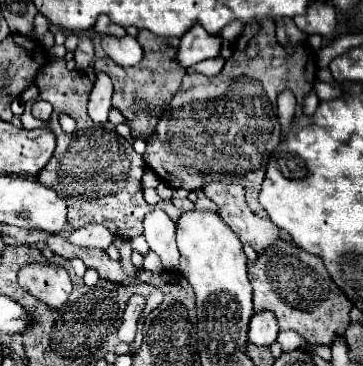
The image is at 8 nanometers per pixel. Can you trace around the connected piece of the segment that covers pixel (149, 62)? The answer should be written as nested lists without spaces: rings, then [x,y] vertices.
[[[140,30],[140,34],[136,38],[138,38],[138,42],[144,50],[144,58],[142,58],[140,64],[130,66],[130,68],[122,68],[112,58],[104,56],[104,58],[94,62],[94,68],[106,72],[112,78],[112,84],[114,84],[112,106],[122,110],[122,114],[130,122],[132,136],[148,138],[156,128],[160,112],[164,110],[164,106],[172,100],[172,96],[180,88],[180,80],[186,74],[186,68],[182,68],[176,62],[176,52],[178,52],[180,38],[174,38],[174,46],[170,44],[168,38],[156,36],[150,30]]]

